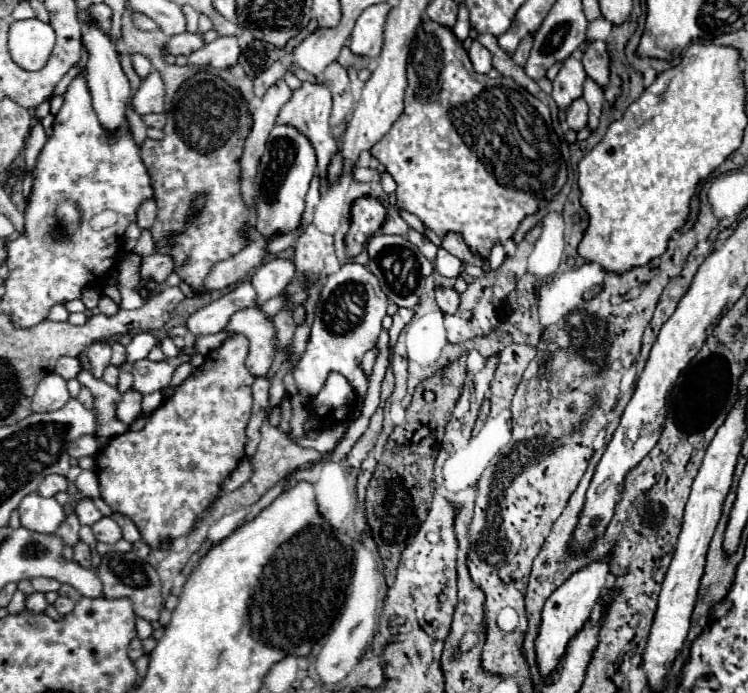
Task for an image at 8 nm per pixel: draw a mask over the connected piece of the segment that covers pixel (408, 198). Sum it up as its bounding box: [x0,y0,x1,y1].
[372,19,566,257]

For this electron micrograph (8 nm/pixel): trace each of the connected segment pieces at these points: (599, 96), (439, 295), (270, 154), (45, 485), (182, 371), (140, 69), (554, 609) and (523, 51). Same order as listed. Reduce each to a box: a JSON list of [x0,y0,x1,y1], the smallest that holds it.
[[584,77,604,129],[436,287,458,313],[254,125,316,235],[38,475,68,497],[162,361,192,397],[132,55,152,79],[534,559,608,677],[512,33,532,65]]

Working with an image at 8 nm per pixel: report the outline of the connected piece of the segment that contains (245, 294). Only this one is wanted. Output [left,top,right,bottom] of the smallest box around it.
[186,281,256,335]

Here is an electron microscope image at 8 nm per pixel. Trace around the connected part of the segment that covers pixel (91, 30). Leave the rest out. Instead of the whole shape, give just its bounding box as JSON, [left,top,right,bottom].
[82,19,130,131]

